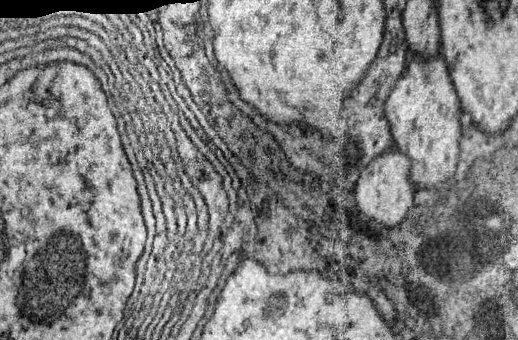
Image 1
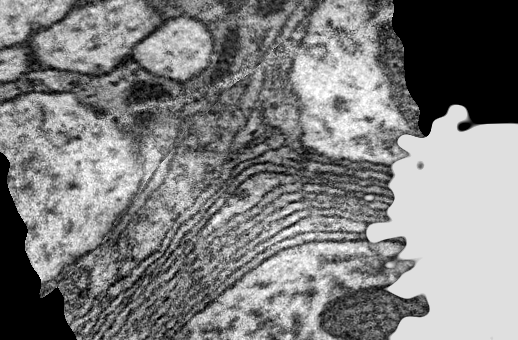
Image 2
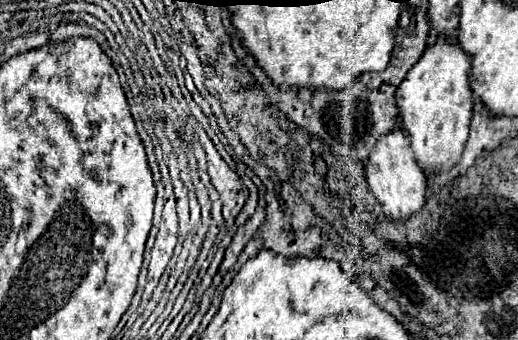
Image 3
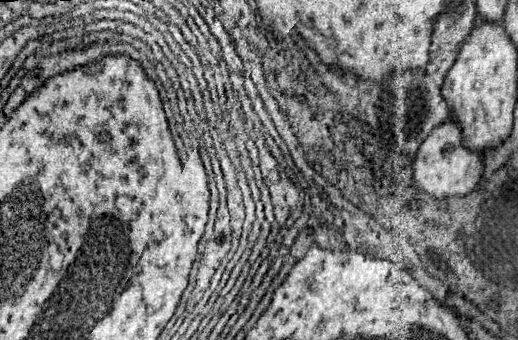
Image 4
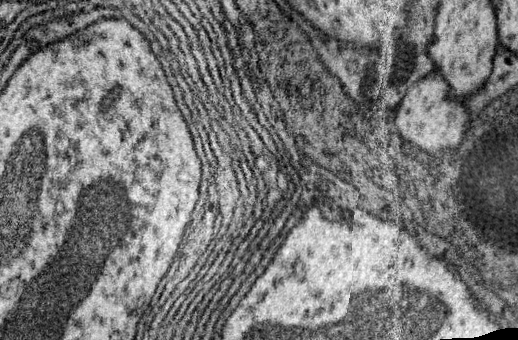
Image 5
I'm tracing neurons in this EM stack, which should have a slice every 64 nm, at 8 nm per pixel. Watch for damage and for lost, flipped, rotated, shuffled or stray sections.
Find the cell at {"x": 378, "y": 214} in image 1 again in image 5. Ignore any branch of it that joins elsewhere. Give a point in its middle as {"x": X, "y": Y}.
{"x": 426, "y": 117}

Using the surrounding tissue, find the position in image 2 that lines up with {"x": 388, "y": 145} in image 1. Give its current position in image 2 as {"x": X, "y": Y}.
{"x": 136, "y": 59}

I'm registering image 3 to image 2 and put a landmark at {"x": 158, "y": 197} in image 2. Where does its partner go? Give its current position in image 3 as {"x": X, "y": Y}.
{"x": 242, "y": 93}

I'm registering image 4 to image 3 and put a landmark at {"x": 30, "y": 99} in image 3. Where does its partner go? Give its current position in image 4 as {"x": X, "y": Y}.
{"x": 70, "y": 119}

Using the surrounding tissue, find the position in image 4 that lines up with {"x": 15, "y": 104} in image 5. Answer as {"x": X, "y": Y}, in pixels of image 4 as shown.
{"x": 14, "y": 140}

